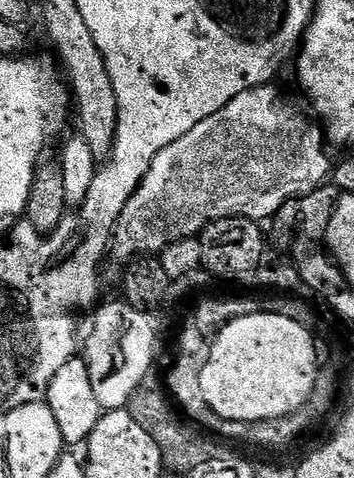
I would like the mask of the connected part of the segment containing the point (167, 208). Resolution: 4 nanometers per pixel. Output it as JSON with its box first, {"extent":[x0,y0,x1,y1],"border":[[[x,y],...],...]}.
{"extent":[112,84,331,263],"border":[[[272,84],[259,85],[255,86],[254,89],[248,89],[239,95],[235,95],[235,99],[231,99],[231,103],[227,103],[225,109],[215,111],[215,115],[203,119],[203,123],[199,123],[199,127],[191,127],[191,131],[187,131],[187,135],[183,135],[183,139],[171,143],[171,147],[163,147],[163,151],[159,151],[159,155],[155,155],[147,175],[143,175],[135,195],[131,195],[131,199],[127,199],[127,203],[123,207],[123,215],[119,215],[117,225],[113,229],[112,256],[115,255],[119,260],[125,261],[124,263],[129,263],[139,257],[160,254],[169,245],[179,243],[181,240],[196,238],[208,225],[215,223],[219,219],[246,217],[249,221],[268,222],[279,211],[279,207],[283,207],[283,203],[287,203],[293,197],[307,195],[311,191],[321,188],[322,185],[330,180],[331,161],[329,165],[329,157],[325,154],[327,137],[323,132],[322,126],[320,124],[312,125],[303,114],[297,113],[295,106],[288,105],[273,88]]]}

